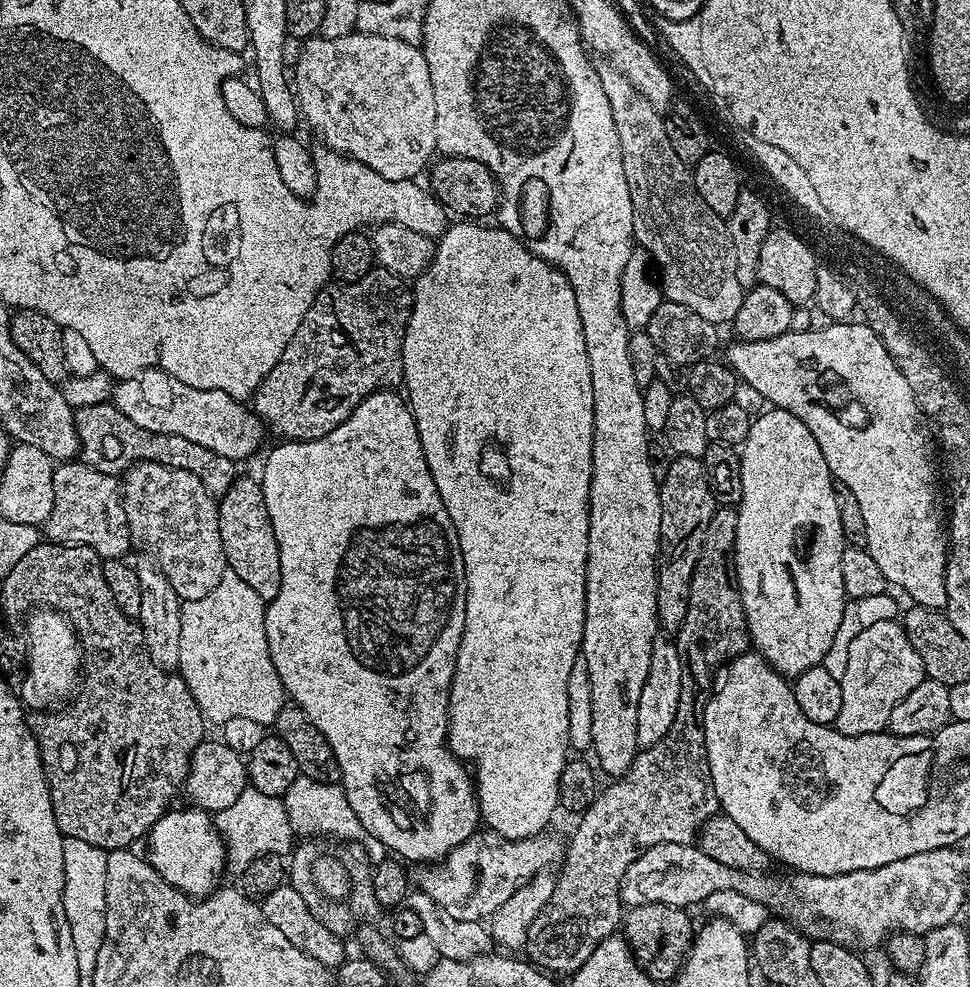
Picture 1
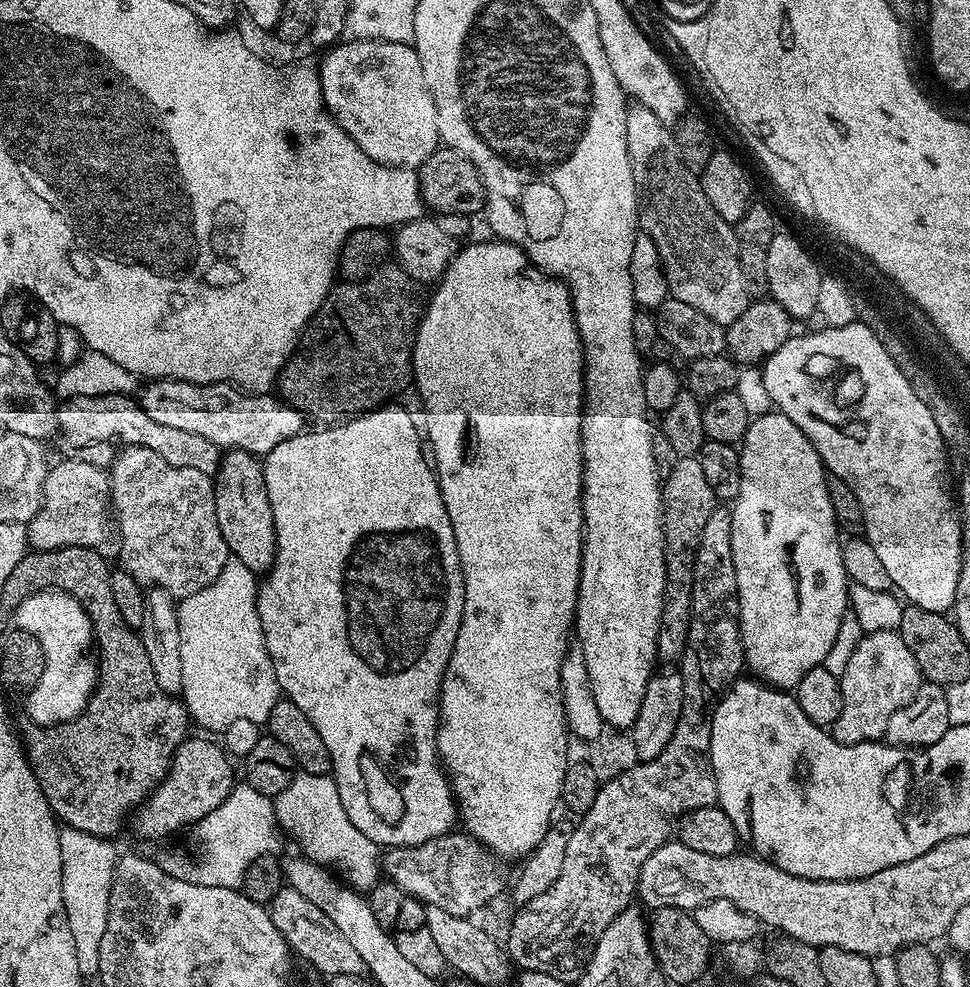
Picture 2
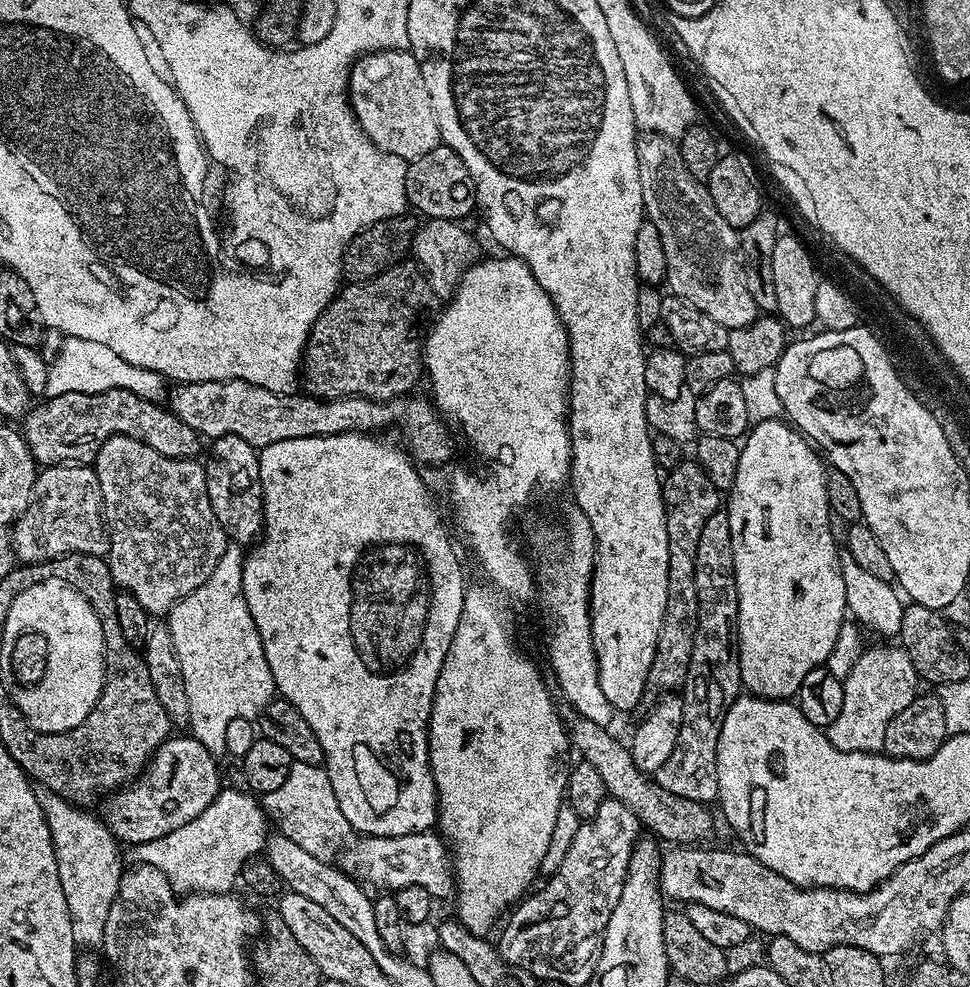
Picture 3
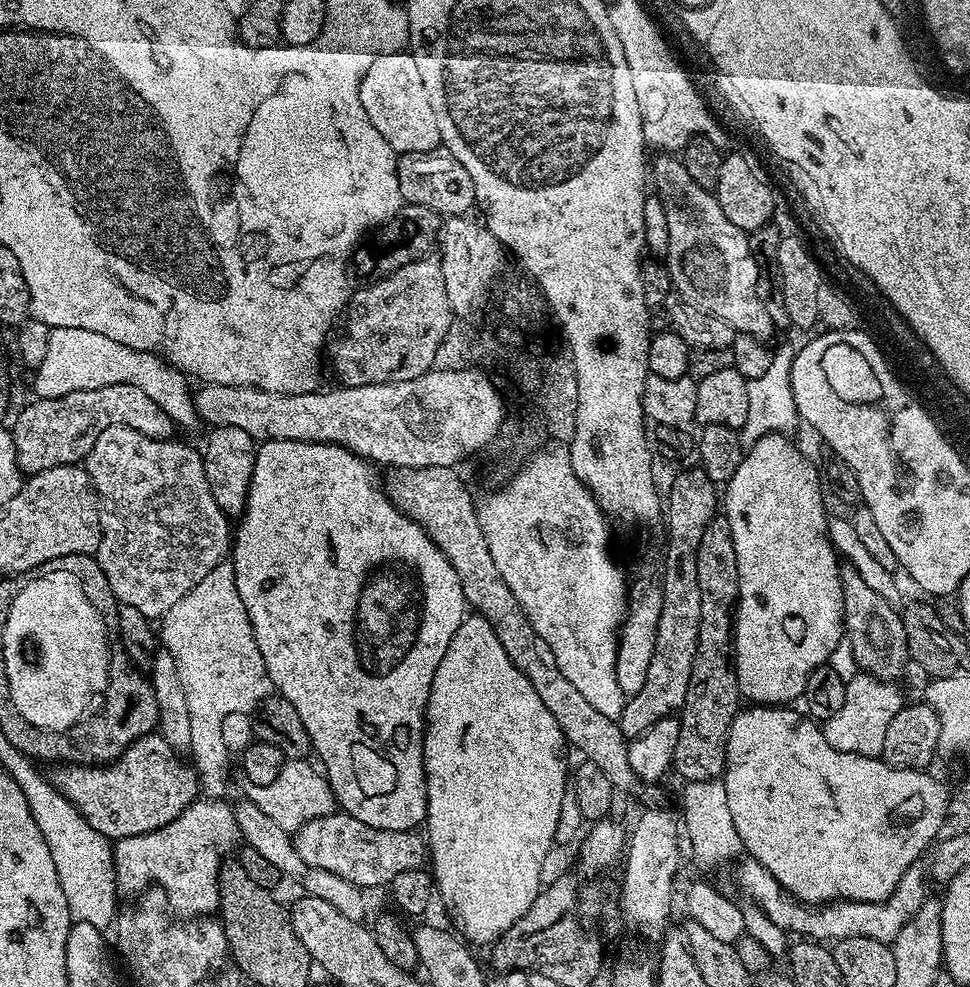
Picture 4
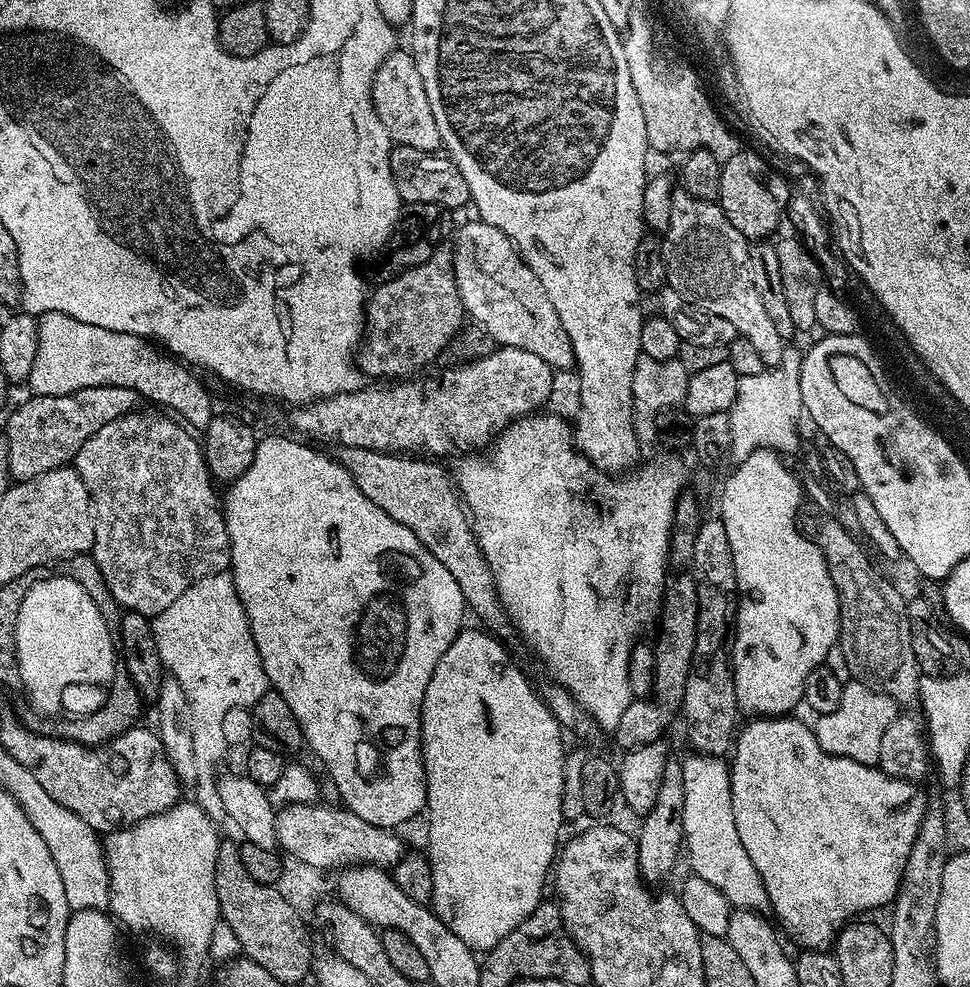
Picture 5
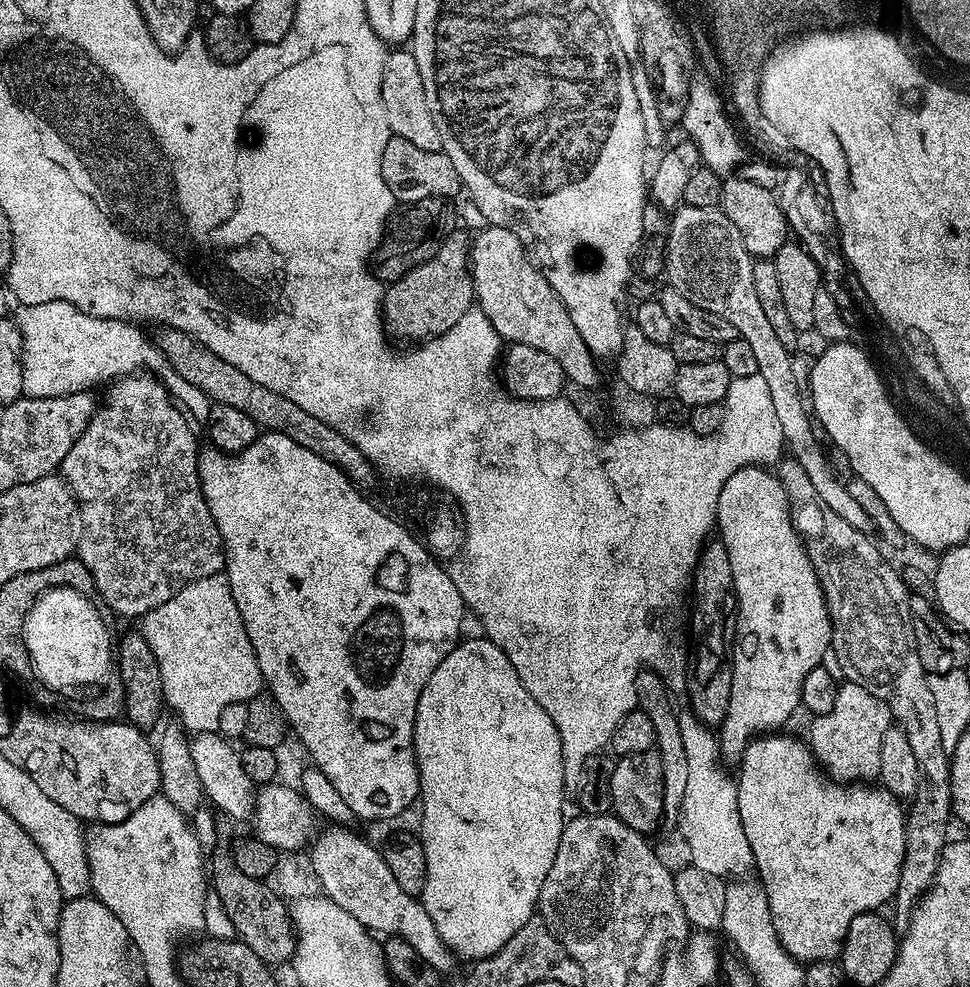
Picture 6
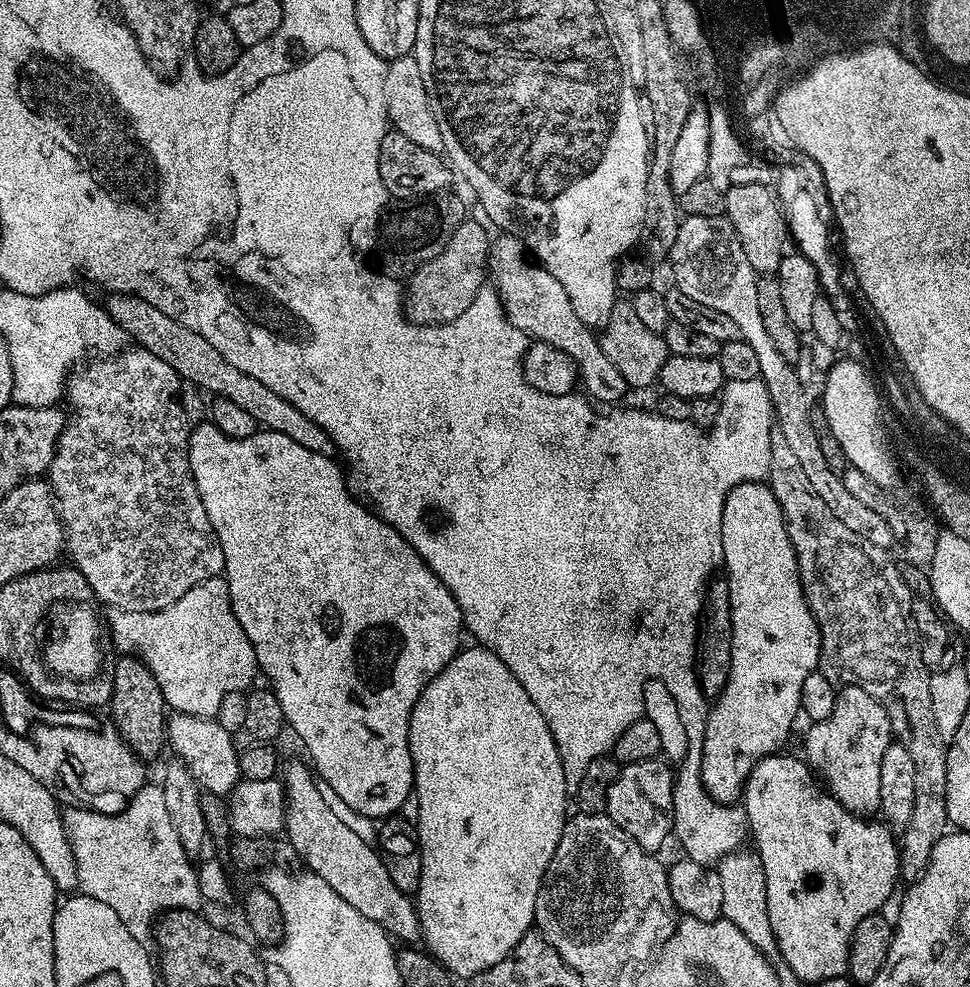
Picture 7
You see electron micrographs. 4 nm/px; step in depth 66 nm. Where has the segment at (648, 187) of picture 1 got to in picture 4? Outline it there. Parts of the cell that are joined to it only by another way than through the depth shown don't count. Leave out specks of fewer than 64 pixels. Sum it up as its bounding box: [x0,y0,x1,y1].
[650,154,774,341]

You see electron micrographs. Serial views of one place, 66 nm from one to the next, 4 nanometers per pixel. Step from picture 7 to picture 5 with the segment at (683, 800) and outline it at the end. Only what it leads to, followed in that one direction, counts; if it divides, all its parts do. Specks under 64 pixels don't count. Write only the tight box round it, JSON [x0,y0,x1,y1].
[682,754,769,913]

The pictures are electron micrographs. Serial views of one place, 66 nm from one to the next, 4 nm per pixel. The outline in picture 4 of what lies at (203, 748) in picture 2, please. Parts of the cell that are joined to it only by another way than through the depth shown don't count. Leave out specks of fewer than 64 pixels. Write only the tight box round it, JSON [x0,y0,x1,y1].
[56,734,201,841]

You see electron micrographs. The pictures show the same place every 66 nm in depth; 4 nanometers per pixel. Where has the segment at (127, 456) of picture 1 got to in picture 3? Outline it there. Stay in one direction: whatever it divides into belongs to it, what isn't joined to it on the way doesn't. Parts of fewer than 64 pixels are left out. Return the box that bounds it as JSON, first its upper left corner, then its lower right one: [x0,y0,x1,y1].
[22,388,202,466]

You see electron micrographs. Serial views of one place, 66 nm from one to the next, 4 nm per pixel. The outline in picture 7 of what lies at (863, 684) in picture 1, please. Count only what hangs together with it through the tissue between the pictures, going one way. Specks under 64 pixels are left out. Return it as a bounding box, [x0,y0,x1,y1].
[802,684,894,817]

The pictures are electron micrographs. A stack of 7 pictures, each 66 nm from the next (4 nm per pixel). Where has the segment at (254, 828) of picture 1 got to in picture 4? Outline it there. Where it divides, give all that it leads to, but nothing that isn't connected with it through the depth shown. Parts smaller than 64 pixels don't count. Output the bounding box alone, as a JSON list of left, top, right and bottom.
[112,798,240,918]

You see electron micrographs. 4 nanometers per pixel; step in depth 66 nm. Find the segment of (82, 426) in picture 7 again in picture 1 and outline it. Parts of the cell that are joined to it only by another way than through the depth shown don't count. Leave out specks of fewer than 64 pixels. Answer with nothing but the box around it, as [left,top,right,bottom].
[122,460,228,601]

